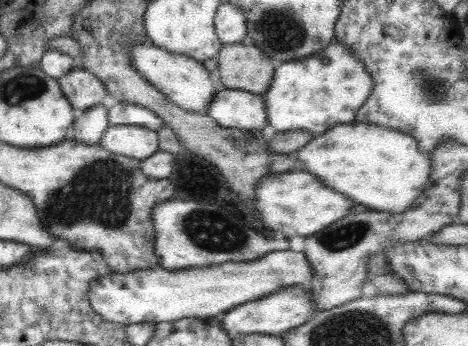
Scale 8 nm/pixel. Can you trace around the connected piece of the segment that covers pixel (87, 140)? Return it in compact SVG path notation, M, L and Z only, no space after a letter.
M103 104L85 110L73 121L68 138L87 145L99 143L110 125L107 120L107 111Z

